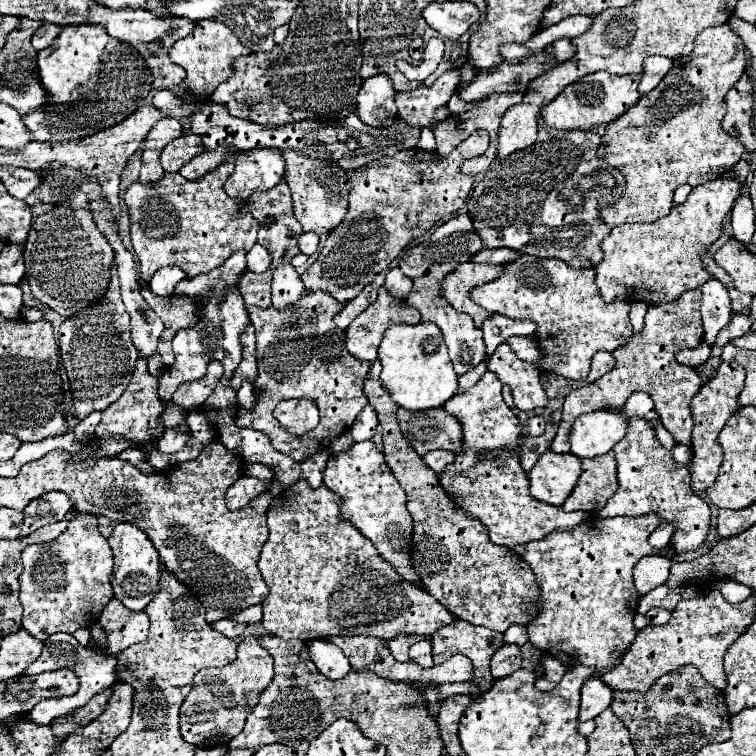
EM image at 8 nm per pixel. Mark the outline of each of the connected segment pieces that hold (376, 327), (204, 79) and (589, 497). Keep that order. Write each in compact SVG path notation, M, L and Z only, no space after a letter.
M380 287L376 303L368 307L366 313L358 315L358 319L354 319L354 323L350 323L350 327L346 329L346 347L354 357L372 363L376 359L382 335L390 325L394 323L416 325L418 321L420 321L418 309L410 307L402 299L392 297L384 287Z
M212 19L206 21L198 21L196 29L186 35L184 39L180 39L178 43L174 43L174 47L170 49L170 59L186 69L186 81L184 81L184 89L192 91L194 97L198 99L206 99L214 93L214 89L226 81L230 77L232 71L232 63L234 59L242 57L242 55L250 55L252 51L248 47L244 47L240 43L240 39L224 25Z
M610 451L598 459L582 459L582 475L562 505L564 511L600 511L606 501L618 491L616 459Z

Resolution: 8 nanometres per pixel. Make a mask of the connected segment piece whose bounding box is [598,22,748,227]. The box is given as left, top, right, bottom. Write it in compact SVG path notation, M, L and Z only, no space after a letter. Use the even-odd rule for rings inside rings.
M728 22L718 27L709 27L696 37L696 47L688 59L676 59L676 67L670 71L670 75L666 75L666 79L662 79L662 83L654 91L650 91L634 107L630 107L630 111L622 115L616 123L606 125L602 133L602 151L598 153L600 161L616 165L616 169L626 177L626 191L622 199L612 207L600 209L604 223L608 223L610 227L638 221L654 223L656 219L666 217L672 209L672 195L678 185L688 183L692 187L698 187L714 181L728 169L732 169L746 151L746 147L720 125L726 115L724 97L736 85L748 65L742 39Z

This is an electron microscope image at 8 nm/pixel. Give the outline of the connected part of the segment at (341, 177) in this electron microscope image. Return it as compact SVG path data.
M282 151L286 161L284 179L292 191L294 215L300 221L304 231L312 231L316 235L330 233L336 225L342 223L348 209L348 193L350 183L346 171L336 165L322 165L320 159L310 159L300 151Z

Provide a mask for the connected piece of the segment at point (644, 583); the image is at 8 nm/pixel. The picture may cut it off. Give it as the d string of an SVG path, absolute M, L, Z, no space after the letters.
M650 555L638 561L634 567L634 583L638 593L646 595L658 585L664 585L670 575L670 567L672 567L672 561L660 555Z

